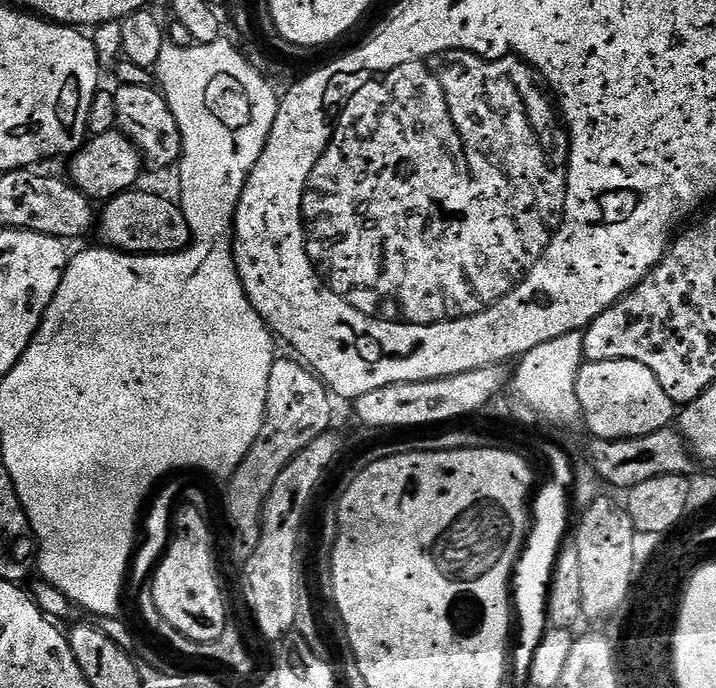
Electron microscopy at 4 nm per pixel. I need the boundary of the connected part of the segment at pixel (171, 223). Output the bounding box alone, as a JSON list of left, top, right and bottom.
[98,190,192,256]

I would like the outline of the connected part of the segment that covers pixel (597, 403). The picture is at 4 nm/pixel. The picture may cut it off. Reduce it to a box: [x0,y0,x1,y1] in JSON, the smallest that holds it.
[578,362,674,440]

